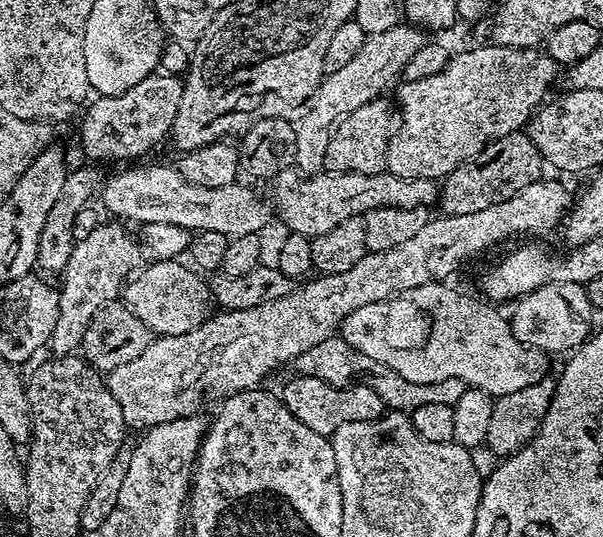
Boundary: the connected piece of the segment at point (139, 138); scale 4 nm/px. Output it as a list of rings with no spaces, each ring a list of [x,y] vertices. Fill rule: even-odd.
[[[155,71],[149,73],[144,79],[140,79],[136,87],[128,87],[128,91],[120,95],[95,96],[85,106],[81,114],[82,126],[78,129],[82,149],[91,157],[87,158],[94,163],[102,163],[98,161],[130,163],[135,159],[145,158],[142,156],[153,145],[158,145],[162,140],[166,141],[170,137],[176,111],[180,111],[182,82],[181,76],[165,71]]]

